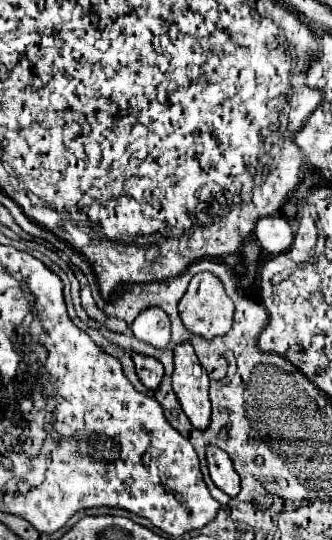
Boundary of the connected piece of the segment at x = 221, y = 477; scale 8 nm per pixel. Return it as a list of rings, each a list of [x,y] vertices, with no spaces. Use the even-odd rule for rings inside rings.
[[[207,446],[205,454],[207,454],[209,474],[215,486],[221,488],[229,496],[237,496],[239,494],[239,474],[235,472],[229,454],[217,446]]]

